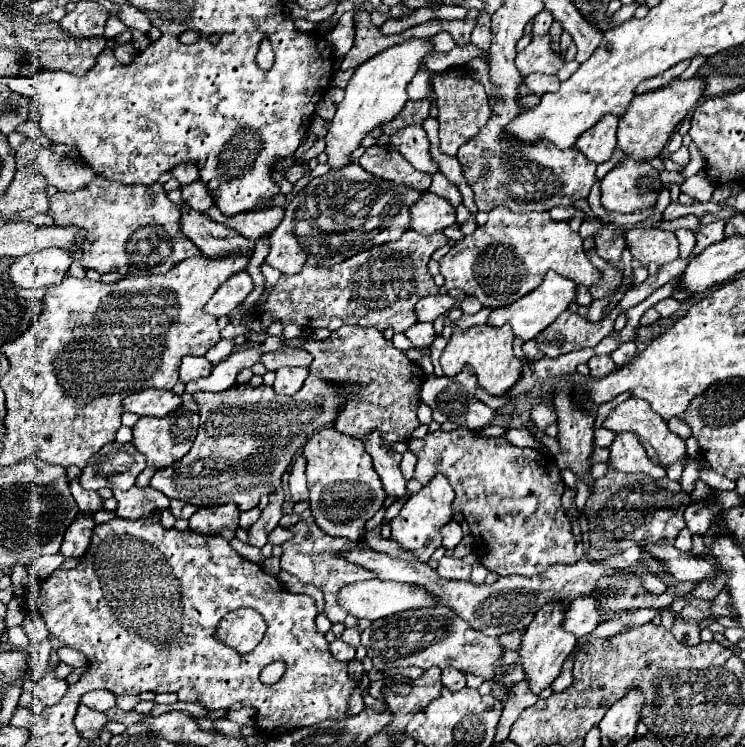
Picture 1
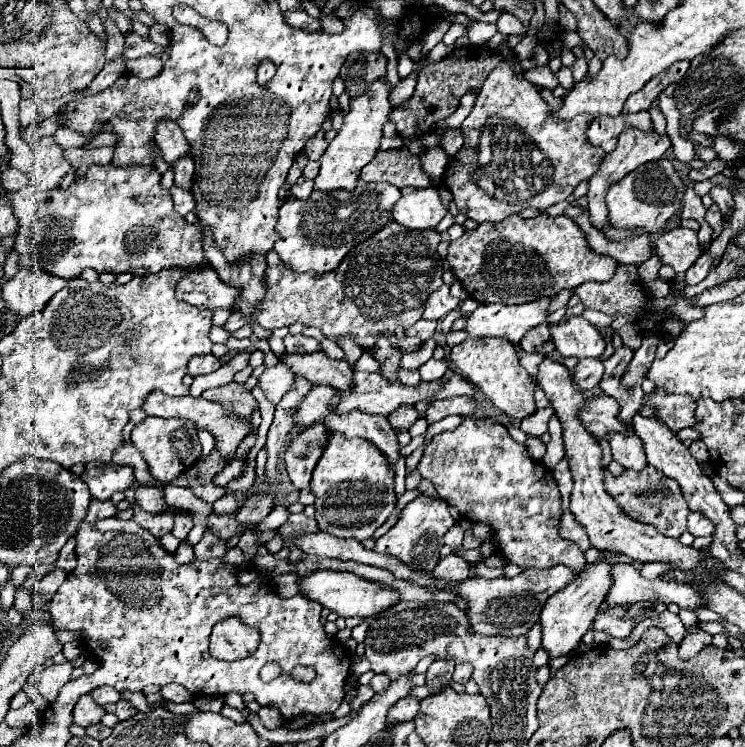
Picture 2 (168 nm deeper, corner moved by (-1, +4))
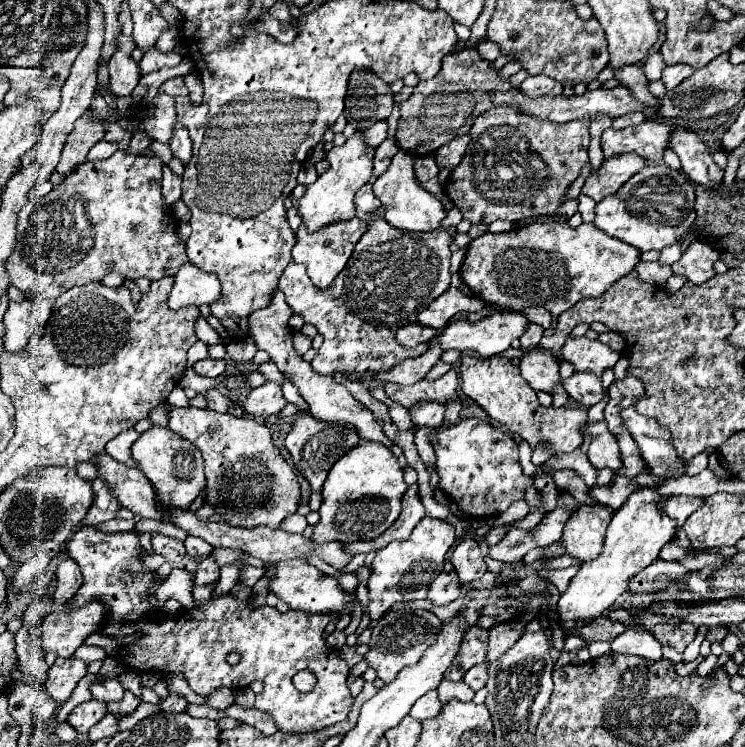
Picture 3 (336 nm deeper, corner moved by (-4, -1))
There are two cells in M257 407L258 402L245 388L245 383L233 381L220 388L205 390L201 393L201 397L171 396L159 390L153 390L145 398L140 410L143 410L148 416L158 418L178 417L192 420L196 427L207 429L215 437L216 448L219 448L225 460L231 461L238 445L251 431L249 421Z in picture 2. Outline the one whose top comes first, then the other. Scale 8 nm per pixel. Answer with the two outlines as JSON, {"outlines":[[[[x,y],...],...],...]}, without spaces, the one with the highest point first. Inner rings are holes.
{"outlines":[[[[231,382],[220,388],[205,390],[201,397],[210,402],[219,403],[230,415],[238,416],[243,421],[250,421],[258,402],[245,383]]],[[[153,390],[149,392],[141,409],[148,416],[154,416],[158,418],[186,418],[192,420],[194,425],[198,428],[205,428],[211,433],[216,440],[216,448],[225,457],[225,460],[231,461],[234,457],[234,453],[238,448],[241,441],[251,431],[251,425],[249,421],[243,421],[238,416],[230,415],[225,408],[221,407],[219,403],[210,402],[203,397],[191,397],[185,396],[171,396],[164,394],[159,390]]]]}

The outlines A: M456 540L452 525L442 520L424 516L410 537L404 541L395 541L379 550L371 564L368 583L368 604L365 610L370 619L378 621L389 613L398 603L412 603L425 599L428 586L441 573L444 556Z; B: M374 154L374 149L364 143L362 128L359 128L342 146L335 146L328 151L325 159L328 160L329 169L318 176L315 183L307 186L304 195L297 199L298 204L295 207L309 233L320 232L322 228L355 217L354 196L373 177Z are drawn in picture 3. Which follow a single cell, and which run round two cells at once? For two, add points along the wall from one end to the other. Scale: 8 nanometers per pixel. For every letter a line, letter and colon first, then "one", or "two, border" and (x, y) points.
A: one
B: one

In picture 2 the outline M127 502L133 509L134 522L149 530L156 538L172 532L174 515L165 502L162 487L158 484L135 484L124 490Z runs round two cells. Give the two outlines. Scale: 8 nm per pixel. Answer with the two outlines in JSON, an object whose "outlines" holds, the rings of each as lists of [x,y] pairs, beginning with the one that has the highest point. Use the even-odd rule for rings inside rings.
{"outlines":[[[[138,483],[135,484],[135,486],[132,486],[132,488],[135,490],[137,504],[143,508],[144,512],[155,514],[169,510],[160,485],[146,485]]],[[[132,487],[124,490],[124,494],[124,500],[130,502],[131,508],[133,509],[132,520],[134,520],[134,522],[137,522],[137,524],[140,524],[143,528],[149,530],[149,532],[151,532],[153,536],[156,536],[157,539],[172,532],[174,515],[171,509],[155,514],[144,512],[143,508],[137,504],[135,490],[133,490]]]]}

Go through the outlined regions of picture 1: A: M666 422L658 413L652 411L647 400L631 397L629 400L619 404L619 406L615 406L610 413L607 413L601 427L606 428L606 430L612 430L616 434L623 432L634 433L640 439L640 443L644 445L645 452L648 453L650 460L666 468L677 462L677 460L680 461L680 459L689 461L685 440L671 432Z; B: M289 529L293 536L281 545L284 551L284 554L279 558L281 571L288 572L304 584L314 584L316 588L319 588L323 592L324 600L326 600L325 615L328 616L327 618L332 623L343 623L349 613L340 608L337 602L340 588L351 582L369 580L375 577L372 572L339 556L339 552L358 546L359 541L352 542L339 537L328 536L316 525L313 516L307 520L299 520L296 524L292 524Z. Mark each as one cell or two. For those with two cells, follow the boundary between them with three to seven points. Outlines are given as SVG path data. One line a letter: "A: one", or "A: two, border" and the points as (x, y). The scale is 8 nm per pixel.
A: one
B: one

